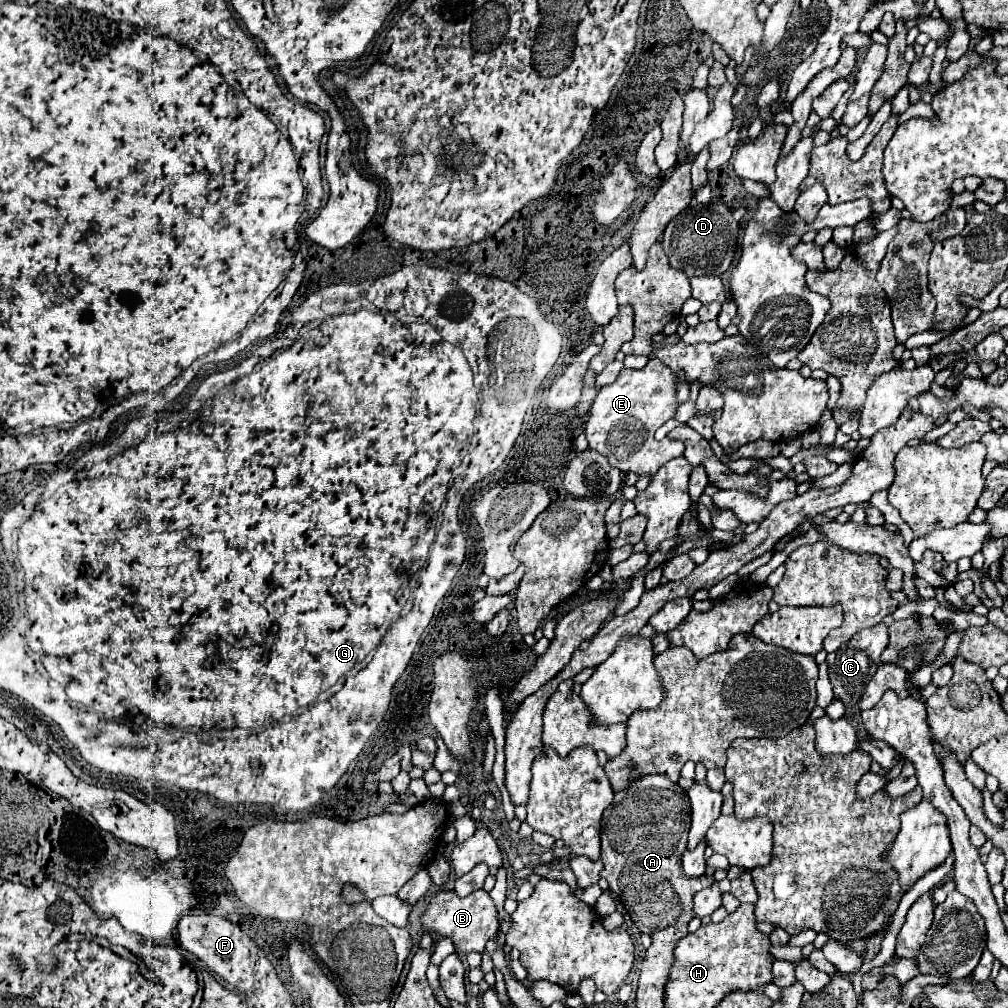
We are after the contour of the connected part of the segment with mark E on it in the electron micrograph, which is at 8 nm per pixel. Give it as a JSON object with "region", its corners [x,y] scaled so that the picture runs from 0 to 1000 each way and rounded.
{"region":[[[646,354],[644,360],[634,368],[618,366],[610,380],[594,386],[586,402],[586,412],[580,420],[584,445],[598,449],[604,459],[618,469],[650,471],[654,463],[658,463],[664,455],[674,453],[680,445],[678,438],[650,438],[648,434],[648,430],[660,418],[670,414],[672,404],[672,374],[652,354]]]}

